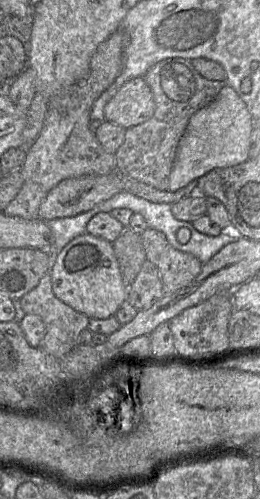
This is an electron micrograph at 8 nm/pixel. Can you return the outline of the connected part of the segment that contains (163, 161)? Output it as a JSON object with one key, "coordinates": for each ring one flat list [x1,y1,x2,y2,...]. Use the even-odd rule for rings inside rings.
{"coordinates":[[165,59,144,75,155,103,153,116,146,122,126,130,123,144,114,154,116,171,157,190,167,190,177,148,193,114,210,104,226,84,204,78,188,59]]}

